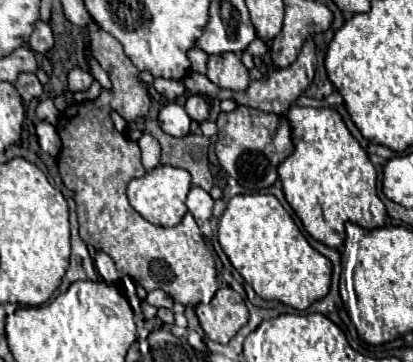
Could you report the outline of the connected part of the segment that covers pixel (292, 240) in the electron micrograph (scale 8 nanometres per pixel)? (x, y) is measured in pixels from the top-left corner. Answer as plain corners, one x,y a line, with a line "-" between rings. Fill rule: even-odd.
272,194
234,196
220,218
218,242
232,266
264,300
280,300
296,310
306,310
314,300
328,294
330,260
308,244
292,216

